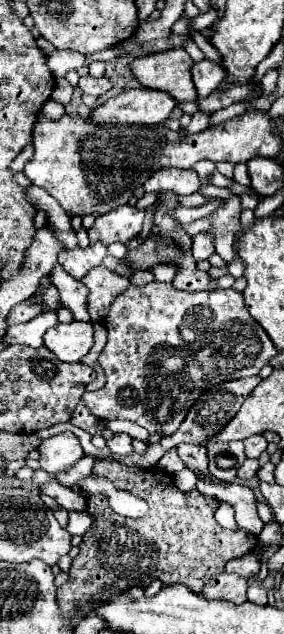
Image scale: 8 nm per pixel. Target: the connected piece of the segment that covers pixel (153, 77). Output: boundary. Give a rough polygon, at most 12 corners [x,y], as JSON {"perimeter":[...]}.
{"perimeter":[[185,49],[131,63],[143,87],[179,103],[197,99]]}

